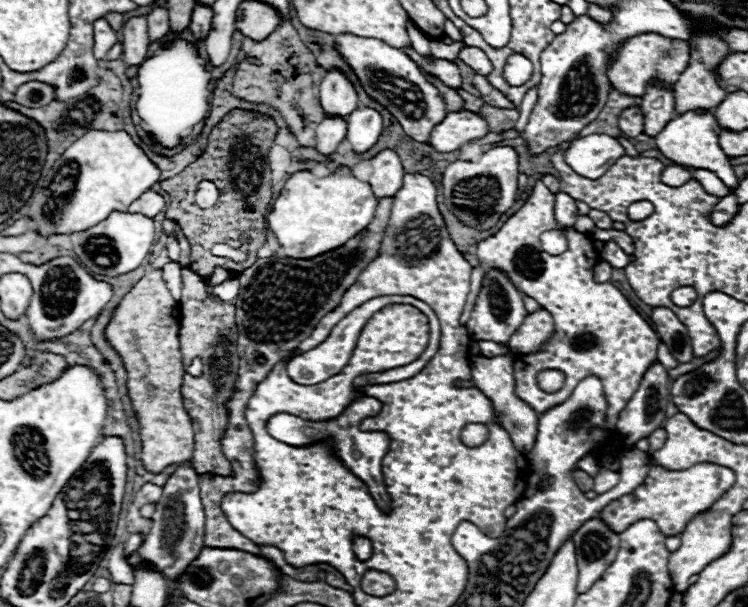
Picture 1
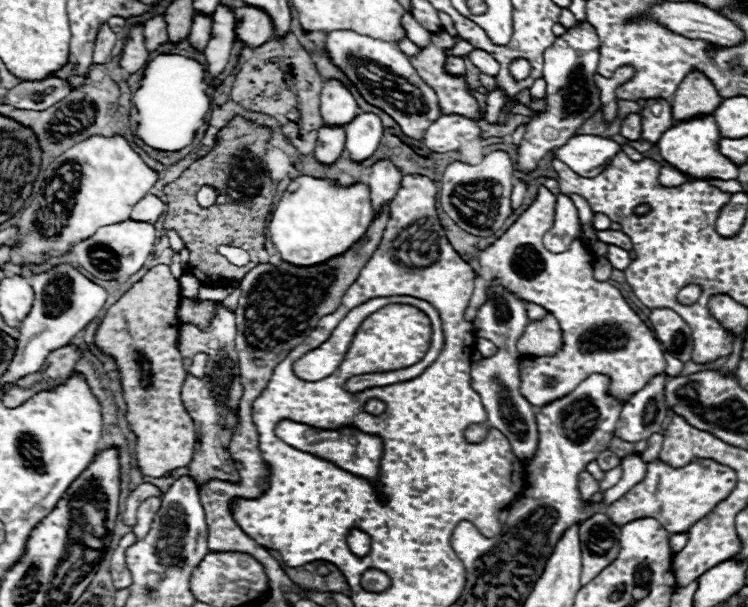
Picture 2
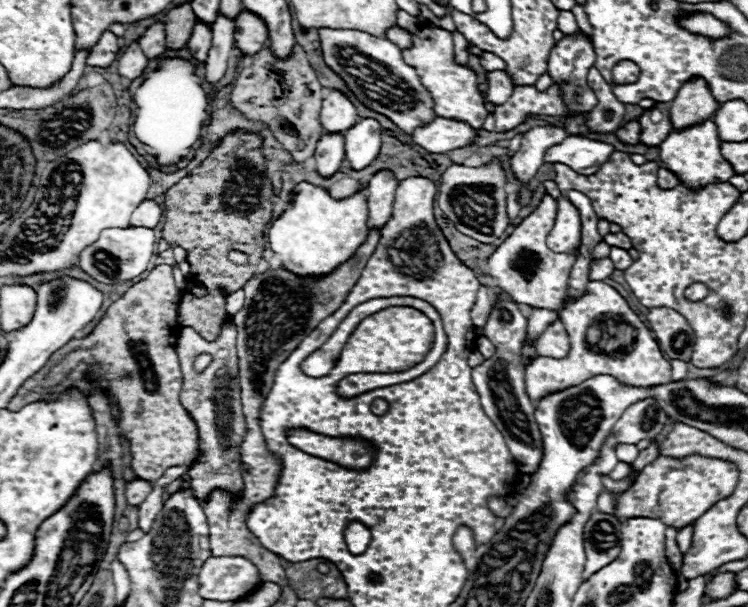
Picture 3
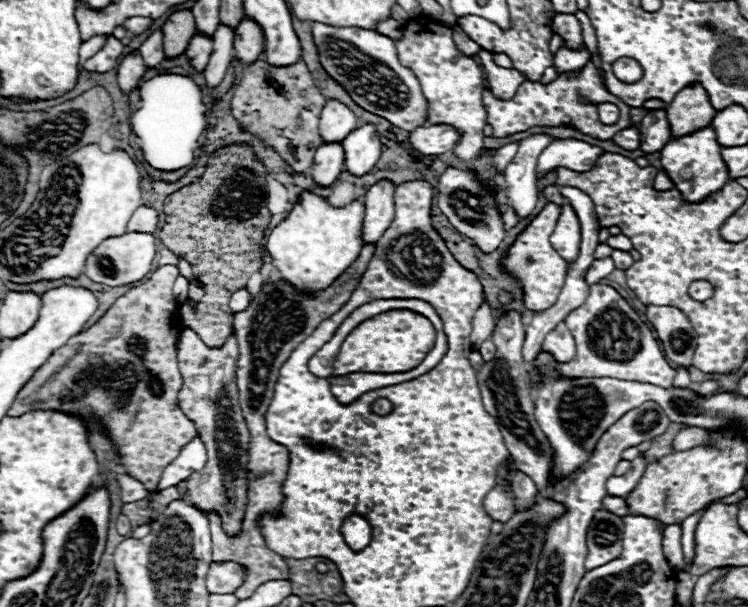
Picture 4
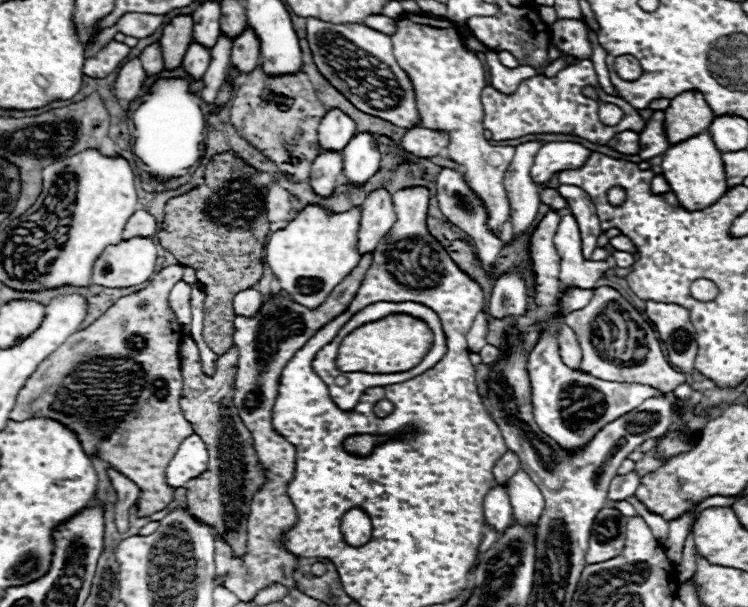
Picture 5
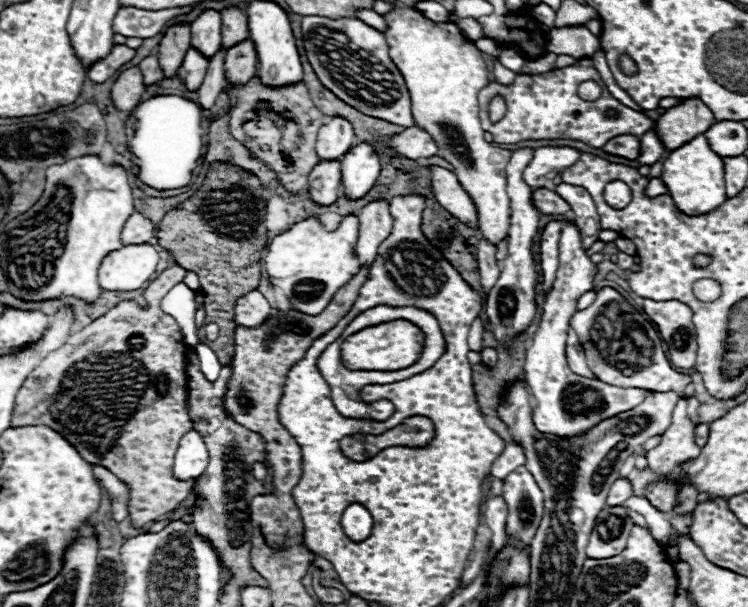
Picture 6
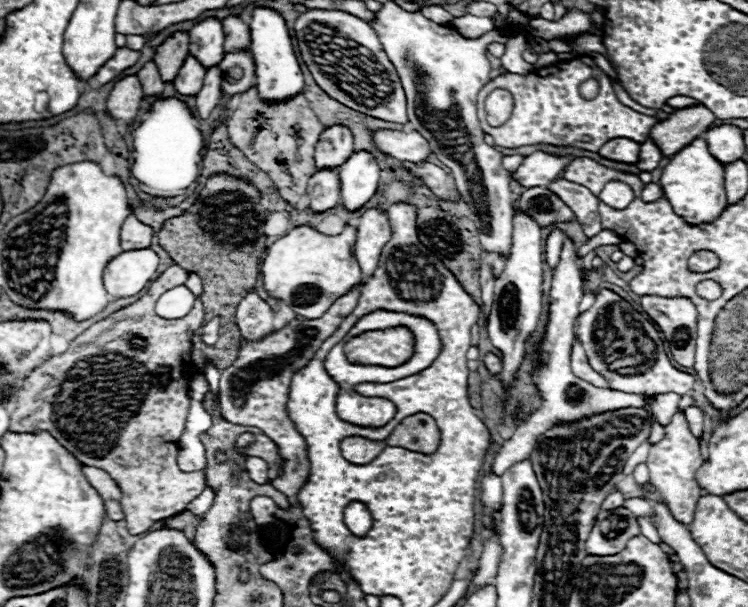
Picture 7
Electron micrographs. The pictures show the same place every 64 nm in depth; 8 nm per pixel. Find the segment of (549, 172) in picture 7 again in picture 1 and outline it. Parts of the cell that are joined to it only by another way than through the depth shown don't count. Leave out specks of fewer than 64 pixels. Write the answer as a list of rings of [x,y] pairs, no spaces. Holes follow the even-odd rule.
[[[590,134],[574,140],[566,150],[566,162],[584,178],[600,178],[612,162],[626,154],[624,146],[606,134]]]

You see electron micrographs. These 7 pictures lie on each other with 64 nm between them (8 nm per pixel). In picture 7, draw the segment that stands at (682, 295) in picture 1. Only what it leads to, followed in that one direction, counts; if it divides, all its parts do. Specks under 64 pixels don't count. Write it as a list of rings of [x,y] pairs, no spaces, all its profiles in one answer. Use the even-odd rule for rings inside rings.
[[[702,280],[702,282],[696,284],[696,294],[698,294],[700,298],[716,300],[716,298],[720,296],[720,292],[722,292],[722,288],[720,288],[720,284],[714,282],[714,280]]]

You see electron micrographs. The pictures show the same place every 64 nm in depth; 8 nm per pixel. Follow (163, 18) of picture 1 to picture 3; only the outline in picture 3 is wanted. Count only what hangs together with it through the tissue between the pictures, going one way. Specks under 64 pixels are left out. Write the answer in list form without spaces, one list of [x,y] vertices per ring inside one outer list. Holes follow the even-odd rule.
[[[154,22],[152,26],[148,26],[144,36],[140,38],[140,46],[148,58],[158,58],[166,50],[164,22]]]

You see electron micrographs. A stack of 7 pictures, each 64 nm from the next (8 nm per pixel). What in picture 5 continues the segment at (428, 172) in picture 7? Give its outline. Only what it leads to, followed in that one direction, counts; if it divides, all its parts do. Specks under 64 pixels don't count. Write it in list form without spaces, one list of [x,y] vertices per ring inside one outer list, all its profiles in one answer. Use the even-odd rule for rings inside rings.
[[[444,168],[444,170],[436,176],[436,198],[438,198],[438,204],[440,204],[442,214],[444,214],[454,226],[458,226],[460,230],[464,230],[464,232],[474,240],[476,254],[478,254],[482,266],[488,268],[490,264],[494,264],[496,254],[502,250],[500,232],[492,232],[492,230],[488,228],[488,210],[486,210],[484,202],[472,192],[472,188],[470,188],[468,182],[464,180],[464,176],[462,176],[460,172],[456,172],[456,170]]]

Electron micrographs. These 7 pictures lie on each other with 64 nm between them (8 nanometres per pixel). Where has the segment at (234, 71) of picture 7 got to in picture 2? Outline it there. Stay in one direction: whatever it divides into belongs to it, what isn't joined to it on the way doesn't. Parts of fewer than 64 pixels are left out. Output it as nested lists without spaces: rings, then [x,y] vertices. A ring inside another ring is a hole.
[[[240,6],[236,8],[234,16],[236,16],[236,36],[244,44],[256,48],[268,42],[268,38],[272,38],[274,22],[264,10],[256,6]]]

